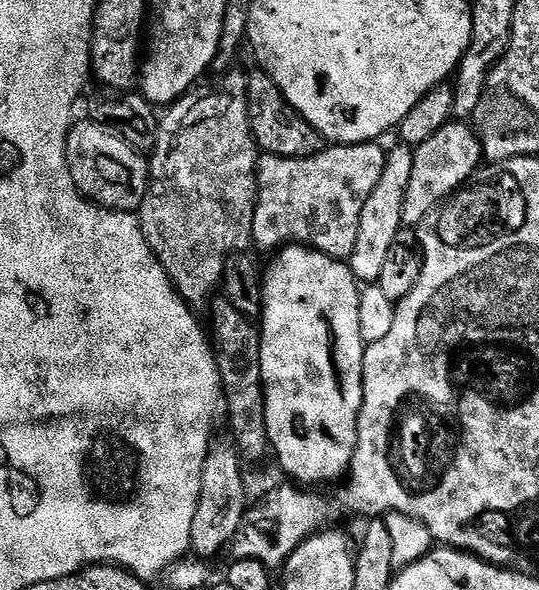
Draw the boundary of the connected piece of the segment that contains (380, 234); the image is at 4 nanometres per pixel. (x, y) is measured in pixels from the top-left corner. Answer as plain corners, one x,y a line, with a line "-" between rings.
397,145
394,151
390,150
386,154
381,174
377,176
377,183
367,197
367,205
363,205
353,254
347,260
347,266
352,271
354,279
362,284
376,284
390,251
398,242
397,229
401,229
403,225
401,209
407,191
407,181
411,179
412,168
413,151
408,146

